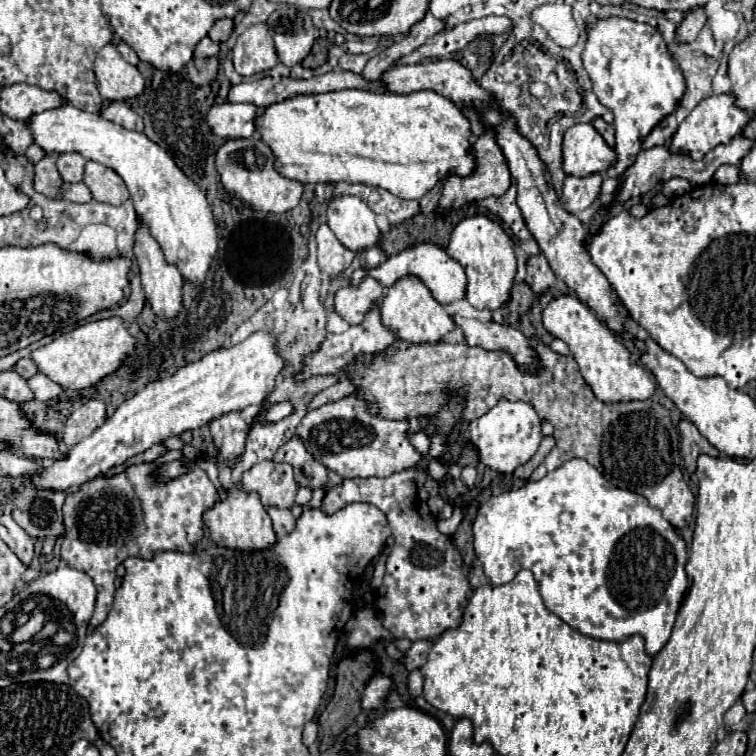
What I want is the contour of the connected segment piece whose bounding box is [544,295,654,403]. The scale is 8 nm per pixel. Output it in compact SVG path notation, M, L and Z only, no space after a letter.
M560 295L552 299L544 309L544 327L552 337L562 339L570 347L570 353L580 367L580 375L600 401L642 401L654 395L650 373L640 363L632 361L624 343L618 341L612 331L576 297Z

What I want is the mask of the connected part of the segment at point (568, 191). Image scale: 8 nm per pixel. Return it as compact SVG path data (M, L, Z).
M598 173L588 177L566 177L564 189L562 189L562 203L568 213L578 213L582 209L588 209L602 187L602 177Z

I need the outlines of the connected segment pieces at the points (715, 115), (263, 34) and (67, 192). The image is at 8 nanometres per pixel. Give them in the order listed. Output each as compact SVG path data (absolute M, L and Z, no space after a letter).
M730 93L726 95L714 95L714 97L706 97L702 99L690 113L688 117L678 125L678 131L674 133L668 151L670 153L682 153L682 155L690 155L692 159L700 159L704 157L708 151L712 151L716 145L722 143L730 143L736 135L742 133L742 129L746 127L746 123L750 121L750 115L746 111L742 111L740 107L734 105L734 97Z
M266 23L252 25L238 37L232 49L232 61L236 71L244 77L268 71L278 63L274 41Z
M82 181L80 183L64 183L60 187L60 197L68 199L68 201L74 201L74 203L88 203L88 201L92 201L90 189Z

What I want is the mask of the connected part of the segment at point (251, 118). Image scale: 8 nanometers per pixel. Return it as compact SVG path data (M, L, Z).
M222 103L212 105L206 123L210 129L224 139L238 139L238 137L250 137L256 131L256 115L260 113L260 107L248 105L248 103Z

